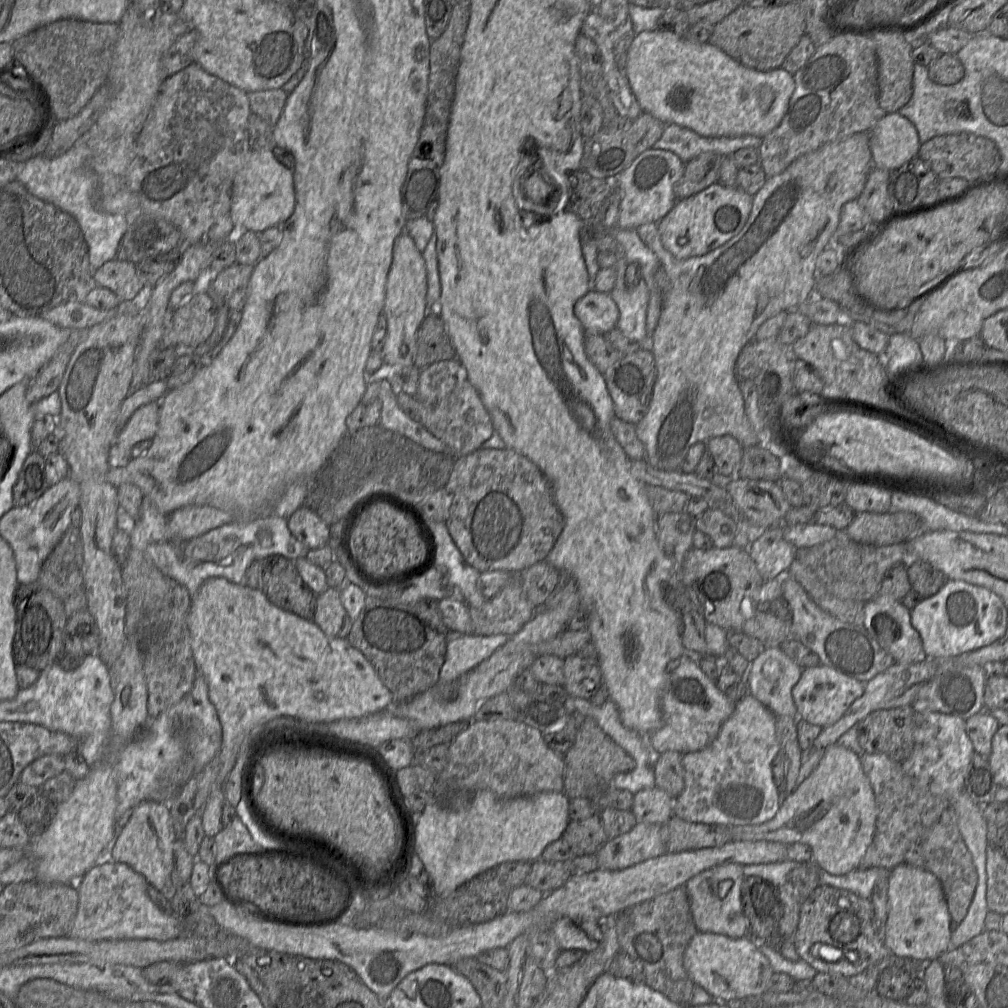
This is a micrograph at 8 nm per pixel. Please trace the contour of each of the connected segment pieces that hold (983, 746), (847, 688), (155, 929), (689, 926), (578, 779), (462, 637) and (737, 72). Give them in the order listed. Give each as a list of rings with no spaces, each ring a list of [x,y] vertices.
[[[982,711],[966,720],[966,732],[974,751],[988,758],[992,751],[992,739],[999,729],[999,722],[988,711]]]
[[[818,665],[803,668],[801,678],[792,690],[798,717],[822,728],[835,724],[865,692],[866,683],[832,667]]]
[[[99,863],[77,882],[79,904],[67,936],[86,941],[151,939],[167,941],[185,934],[173,912],[165,912],[148,895],[148,882],[129,865]]]
[[[686,886],[628,907],[615,914],[613,919],[621,951],[643,964],[645,984],[674,1003],[689,1005],[695,984],[684,968],[683,956],[698,930]]]
[[[585,717],[577,732],[574,744],[564,754],[563,793],[569,799],[597,798],[612,786],[612,779],[618,773],[629,772],[635,762],[591,717]]]
[[[450,630],[445,635],[447,639],[446,657],[440,669],[438,683],[457,680],[461,675],[490,657],[510,637],[506,634],[490,636],[462,634]]]
[[[662,30],[643,31],[634,36],[627,53],[626,75],[629,86],[636,97],[642,112],[651,114],[664,124],[677,124],[679,126],[691,129],[703,137],[712,138],[738,137],[745,135],[753,135],[761,139],[764,138],[782,121],[788,109],[790,98],[795,90],[793,75],[782,68],[766,72],[757,71],[742,65],[710,42],[694,43],[687,40],[685,37],[675,35],[673,32]]]

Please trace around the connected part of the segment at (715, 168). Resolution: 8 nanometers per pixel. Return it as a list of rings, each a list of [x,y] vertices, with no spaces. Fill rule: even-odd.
[[[705,152],[685,163],[683,176],[674,187],[675,200],[686,199],[717,182],[722,157]]]

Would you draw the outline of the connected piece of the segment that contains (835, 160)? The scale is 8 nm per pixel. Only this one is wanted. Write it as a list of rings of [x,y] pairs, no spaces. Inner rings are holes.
[[[870,131],[827,143],[798,157],[782,173],[768,178],[752,196],[752,209],[742,230],[722,246],[702,256],[675,258],[663,247],[657,223],[646,223],[636,228],[670,281],[652,337],[656,382],[649,409],[635,425],[636,435],[645,447],[644,460],[652,467],[665,471],[681,470],[692,445],[716,436],[731,435],[743,447],[759,444],[759,436],[746,416],[744,398],[735,374],[738,356],[766,320],[781,311],[796,309],[814,294],[817,257],[828,246],[834,245],[841,209],[845,203],[859,197],[872,168]]]

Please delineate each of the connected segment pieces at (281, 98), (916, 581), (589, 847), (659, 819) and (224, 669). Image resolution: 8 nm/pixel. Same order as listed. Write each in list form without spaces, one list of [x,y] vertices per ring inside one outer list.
[[[283,89],[255,91],[247,93],[250,109],[272,127],[278,122],[289,94]]]
[[[912,559],[905,562],[911,589],[924,599],[937,594],[948,581],[946,575],[927,561]]]
[[[599,814],[586,819],[570,820],[562,837],[569,845],[572,857],[595,854],[608,840]]]
[[[655,786],[635,793],[631,810],[637,822],[664,824],[673,815],[672,806],[673,798]]]
[[[209,578],[201,585],[196,594],[192,596],[187,622],[197,673],[203,675],[208,684],[209,699],[217,711],[222,727],[222,744],[218,753],[220,766],[215,783],[215,788],[217,789],[222,789],[227,776],[236,764],[243,740],[249,731],[256,726],[281,716],[291,716],[313,722],[333,722],[344,718],[357,718],[379,712],[394,703],[392,693],[382,683],[372,664],[346,638],[328,637],[313,620],[305,620],[270,603],[264,593],[258,588],[250,588],[244,584],[235,584],[225,578]]]

